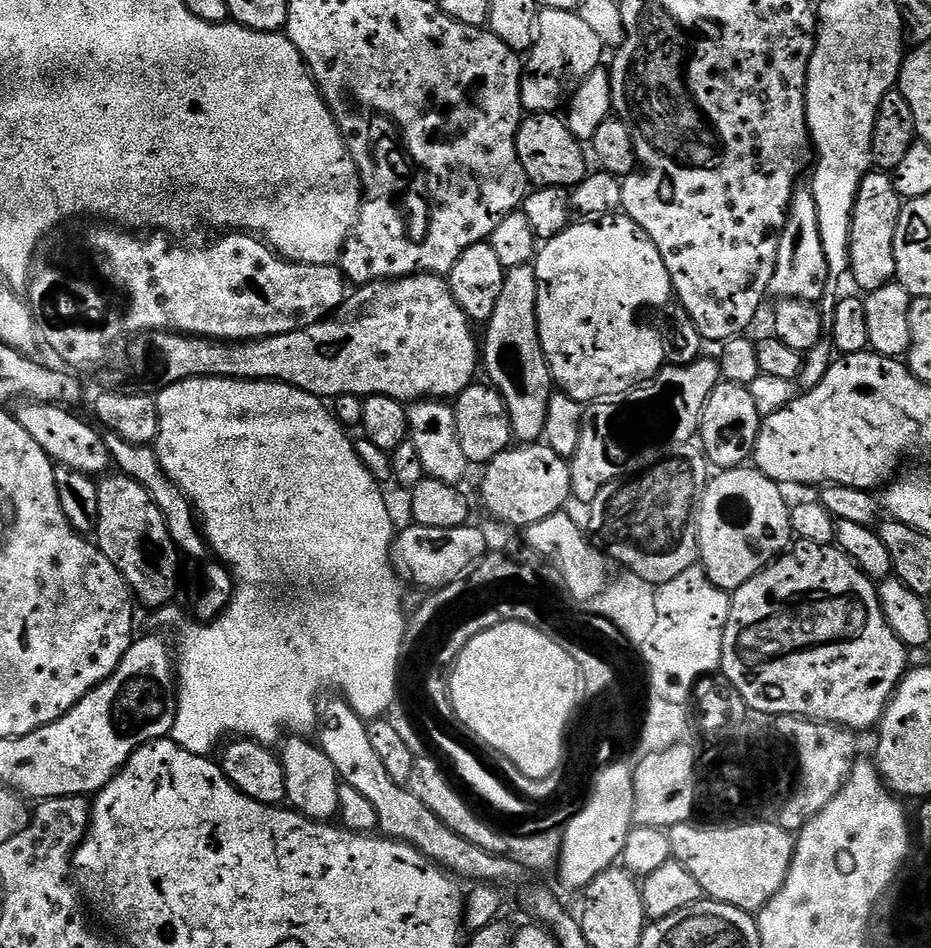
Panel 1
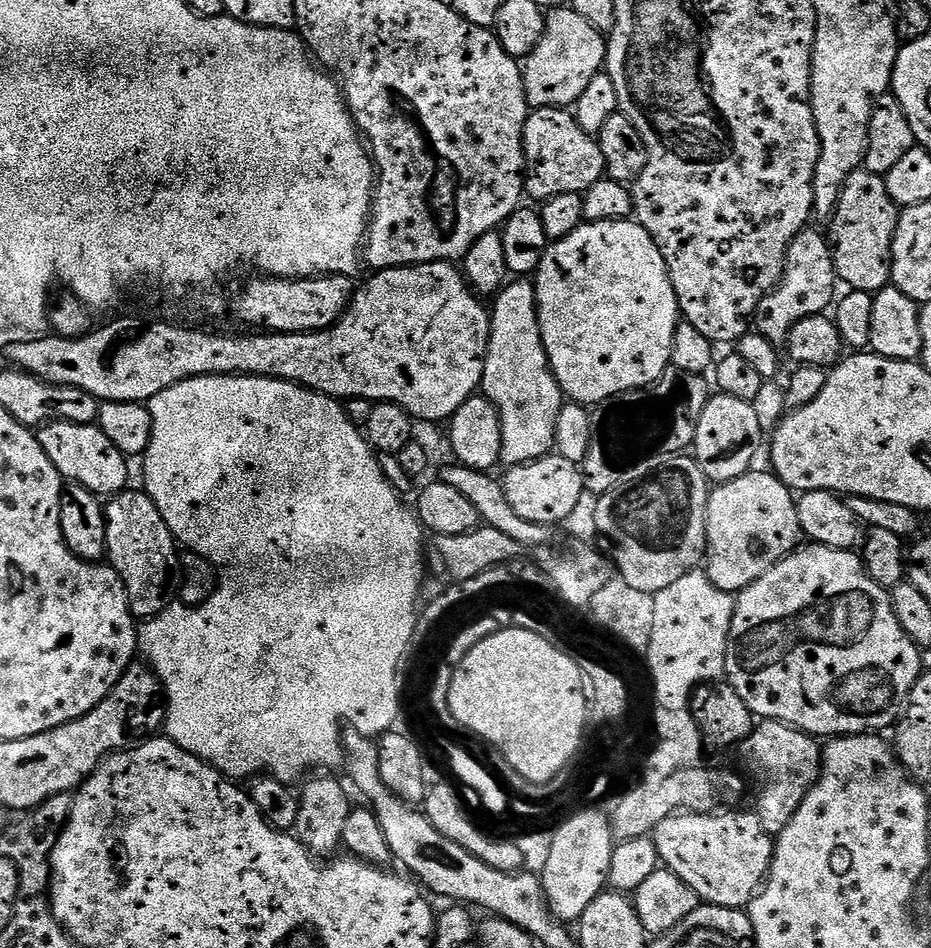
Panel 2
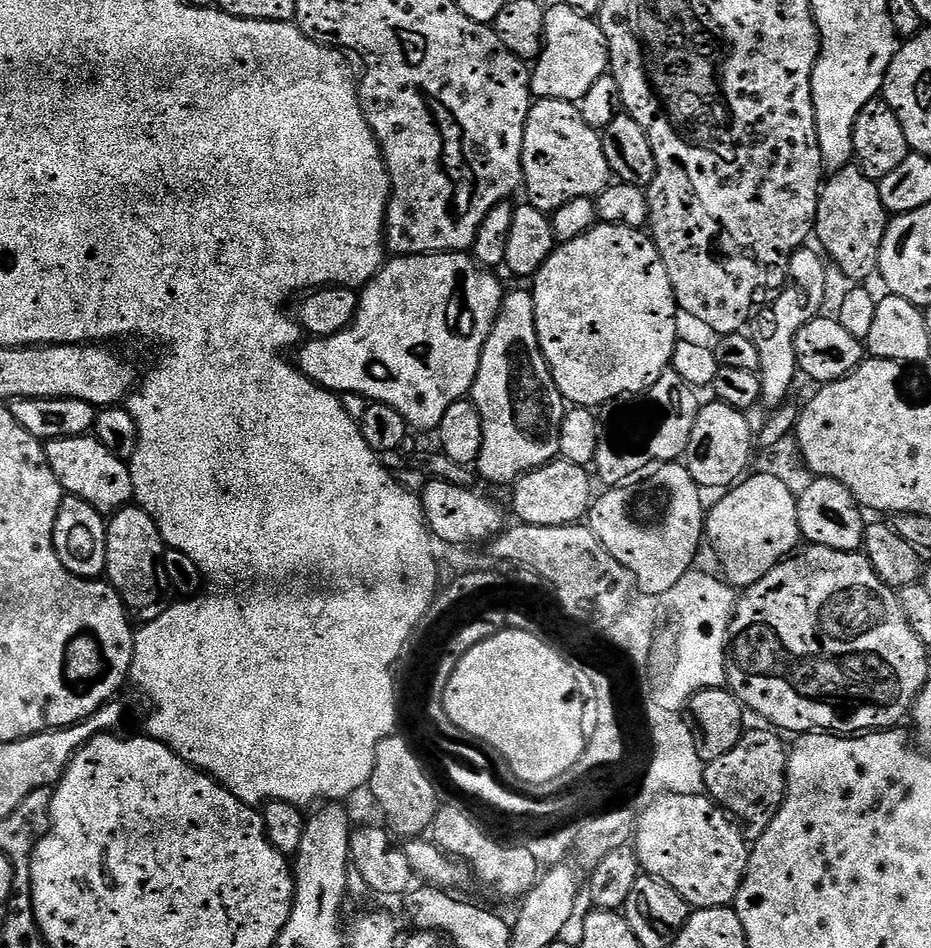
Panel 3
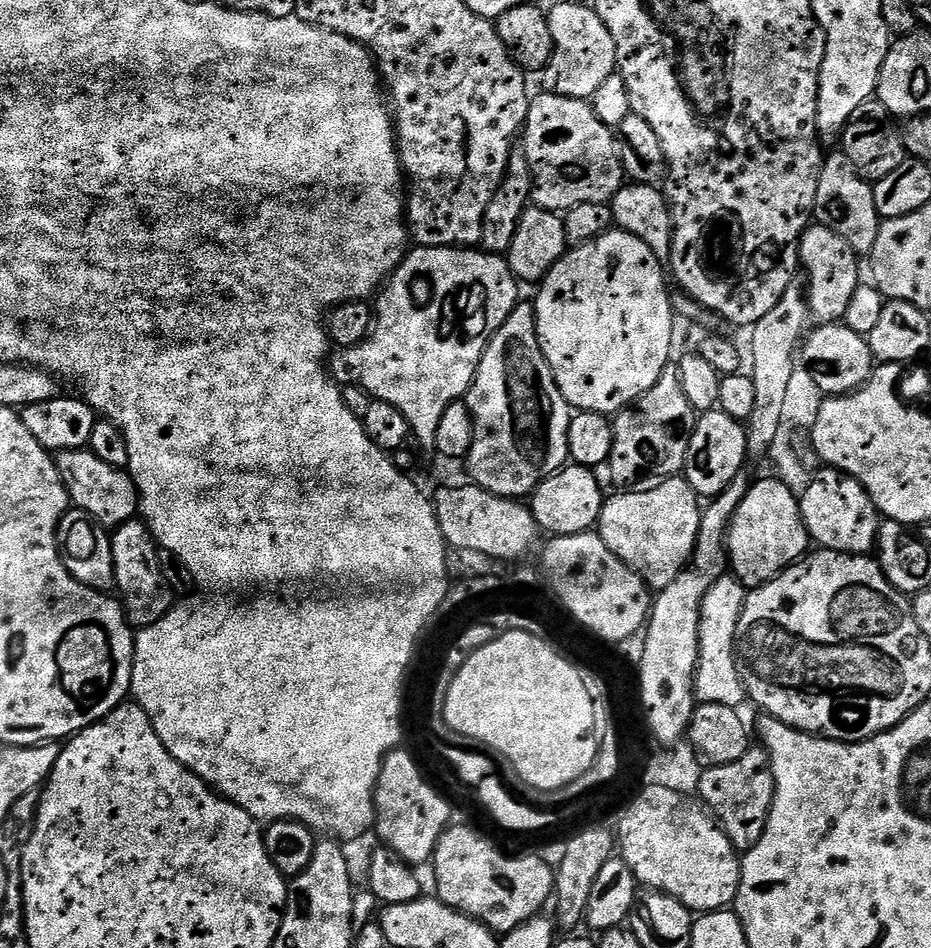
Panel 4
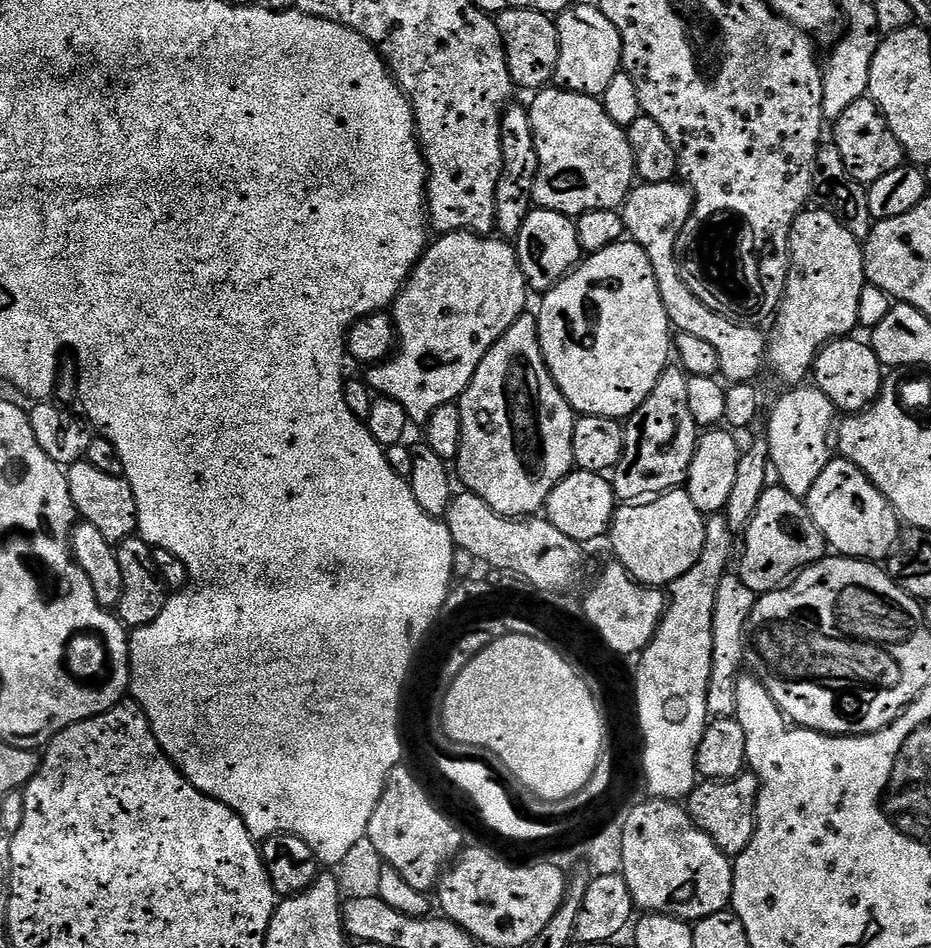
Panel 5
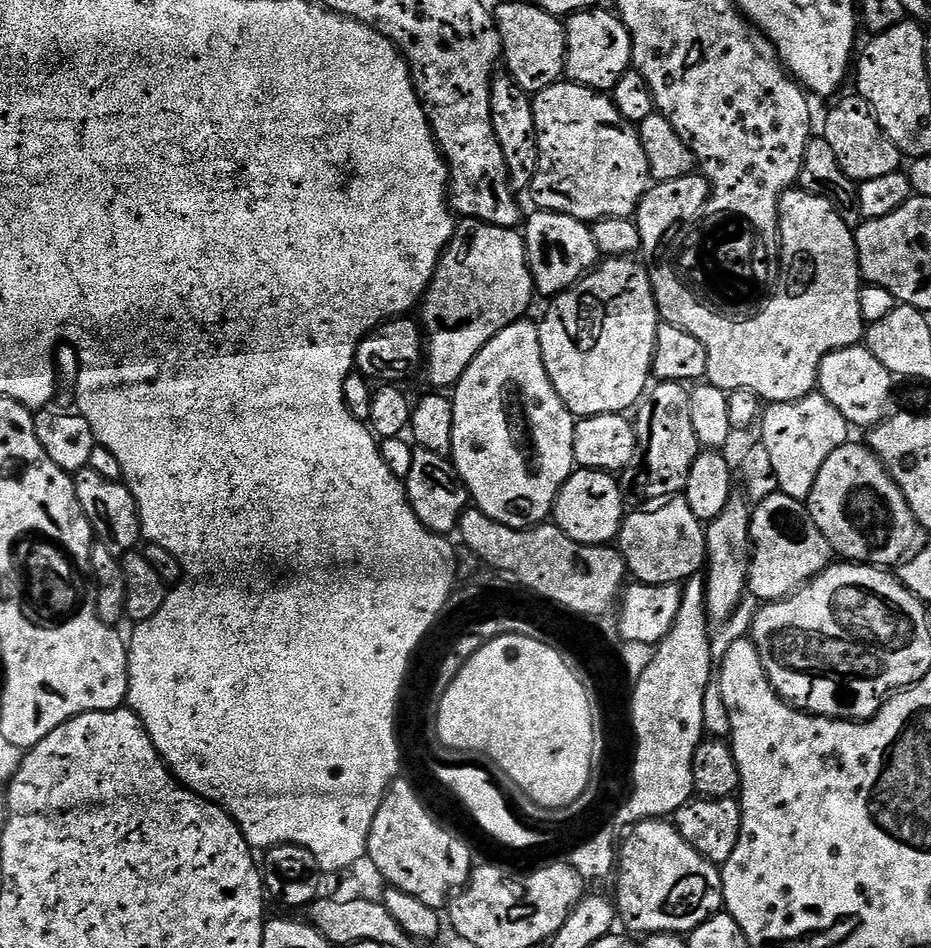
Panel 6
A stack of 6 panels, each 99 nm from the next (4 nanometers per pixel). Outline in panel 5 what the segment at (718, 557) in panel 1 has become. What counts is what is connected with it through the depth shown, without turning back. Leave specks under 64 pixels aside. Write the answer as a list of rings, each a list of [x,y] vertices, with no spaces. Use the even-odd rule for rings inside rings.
[[[781,486],[765,487],[744,538],[744,557],[740,560],[738,575],[757,594],[775,592],[808,565],[817,564],[826,556],[824,535],[808,513],[807,503]]]

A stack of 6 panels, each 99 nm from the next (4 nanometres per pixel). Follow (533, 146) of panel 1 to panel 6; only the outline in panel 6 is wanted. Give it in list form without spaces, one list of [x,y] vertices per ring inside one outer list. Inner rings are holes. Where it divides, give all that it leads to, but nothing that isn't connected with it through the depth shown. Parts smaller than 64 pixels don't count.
[[[561,82],[535,93],[532,109],[536,148],[540,152],[538,170],[530,189],[535,207],[546,212],[561,212],[585,222],[635,217],[636,208],[650,187],[646,150],[642,150],[637,125],[622,118],[611,95],[581,84]]]

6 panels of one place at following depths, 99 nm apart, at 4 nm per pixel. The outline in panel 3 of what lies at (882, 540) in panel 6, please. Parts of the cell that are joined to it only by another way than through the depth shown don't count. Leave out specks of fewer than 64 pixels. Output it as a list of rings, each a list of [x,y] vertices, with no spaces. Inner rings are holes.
[[[825,476],[812,479],[806,493],[798,497],[796,509],[800,535],[809,545],[843,552],[860,552],[863,549],[865,513],[854,494],[850,494],[850,490],[842,486],[842,482]]]

